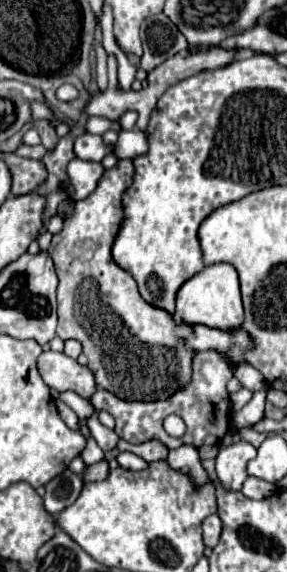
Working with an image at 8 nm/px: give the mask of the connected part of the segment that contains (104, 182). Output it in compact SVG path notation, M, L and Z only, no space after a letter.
M130 159L118 161L116 167L104 173L96 191L90 197L86 197L84 201L76 201L72 217L64 221L64 229L52 239L48 253L54 261L56 275L60 281L56 335L60 339L78 339L82 343L82 353L88 357L88 367L94 371L96 383L102 385L102 389L114 393L118 399L164 401L192 381L192 359L196 357L196 353L216 351L226 361L230 361L230 365L238 365L244 361L244 355L254 347L254 339L242 327L224 331L208 325L188 325L184 321L178 321L168 311L152 307L142 299L136 287L136 279L114 263L112 245L124 223L122 195L132 185L132 179L134 179L134 163Z

